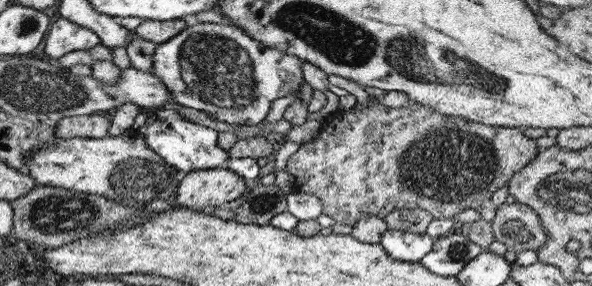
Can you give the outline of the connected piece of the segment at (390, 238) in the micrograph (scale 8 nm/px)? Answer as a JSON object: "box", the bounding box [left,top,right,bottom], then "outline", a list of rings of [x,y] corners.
{"box":[379,229,435,262],"outline":[[[385,229],[381,234],[379,244],[389,258],[401,262],[418,261],[430,251],[435,239],[423,234],[413,232]]]}

